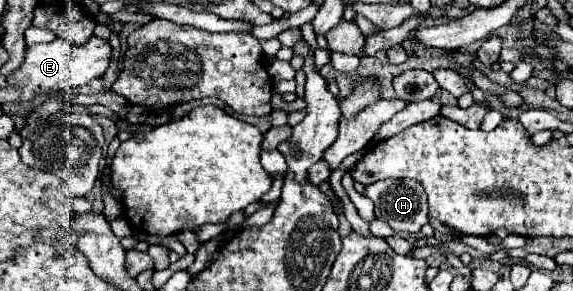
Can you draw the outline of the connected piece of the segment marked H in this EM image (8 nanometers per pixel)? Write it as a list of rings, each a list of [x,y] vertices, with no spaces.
[[[402,179],[402,181],[378,181],[366,187],[366,197],[374,201],[376,207],[376,217],[380,221],[386,221],[394,231],[404,231],[404,233],[418,233],[422,225],[428,223],[428,201],[422,185],[414,179]]]

